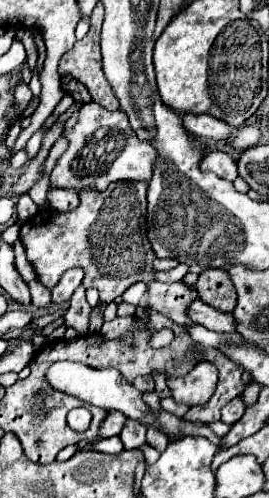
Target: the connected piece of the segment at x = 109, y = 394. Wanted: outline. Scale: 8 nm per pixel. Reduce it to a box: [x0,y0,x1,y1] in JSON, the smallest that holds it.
[47,361,219,445]

